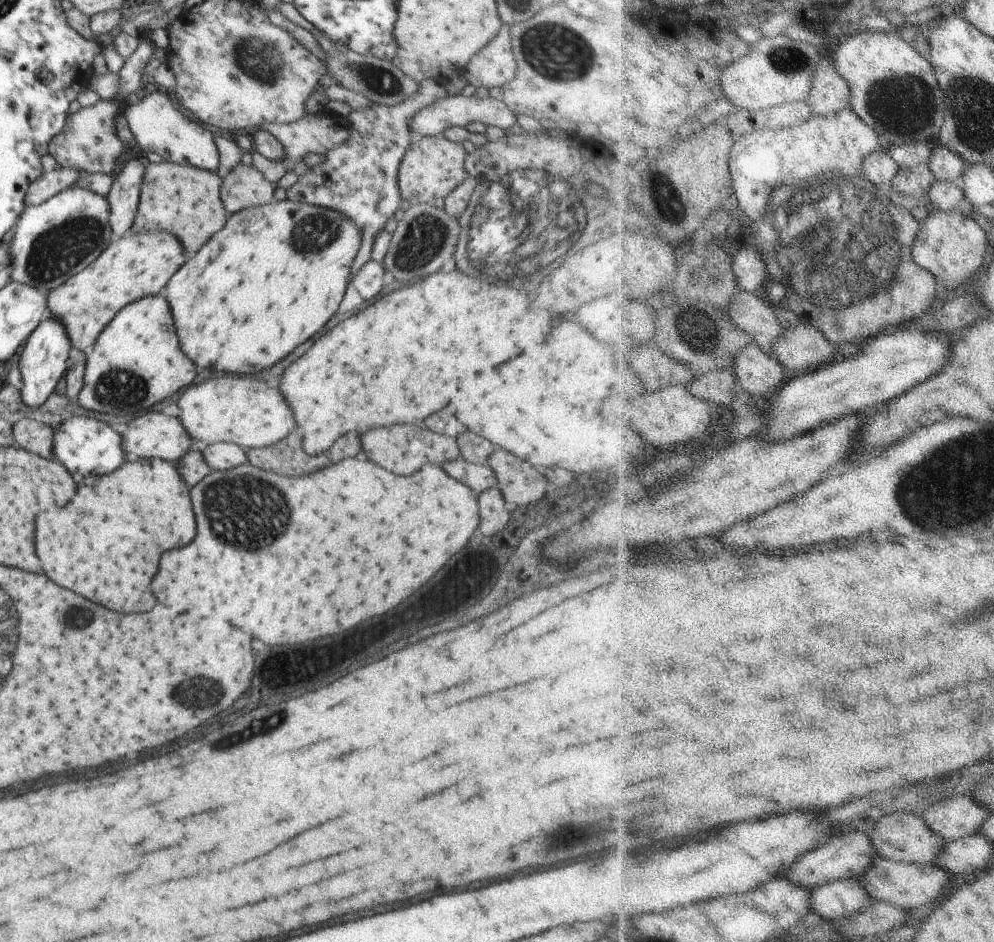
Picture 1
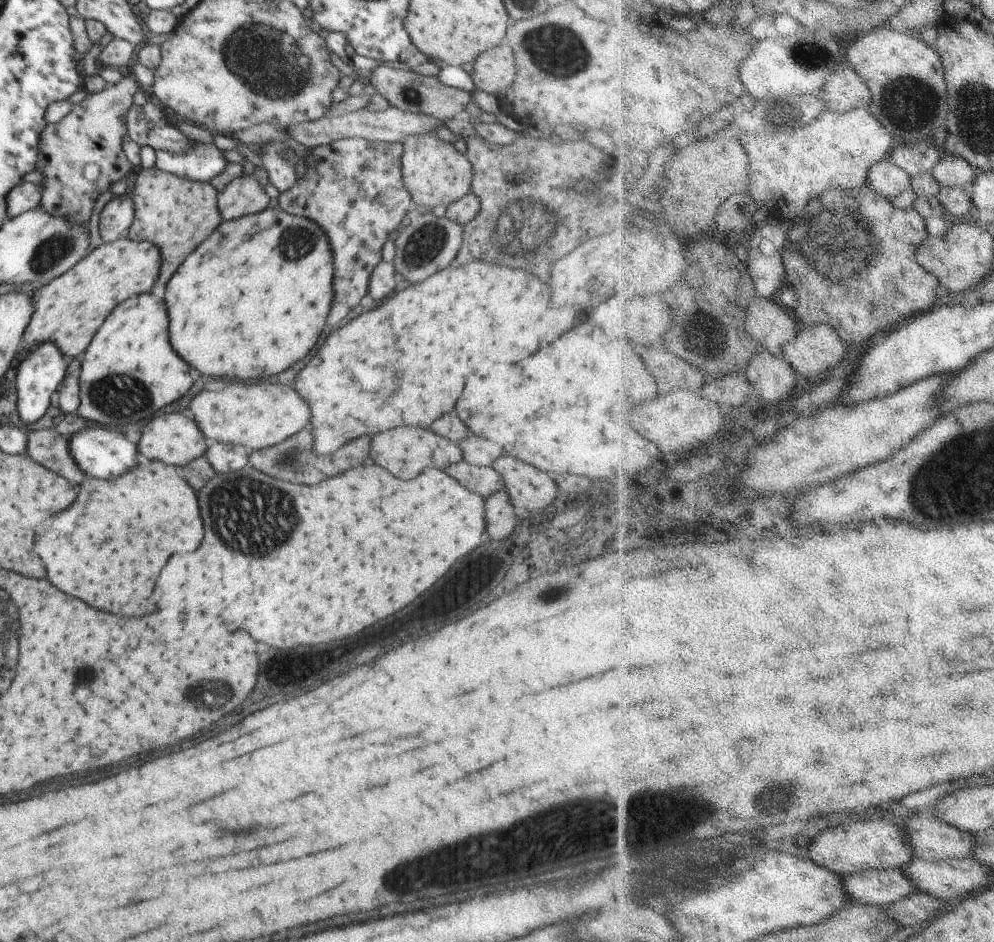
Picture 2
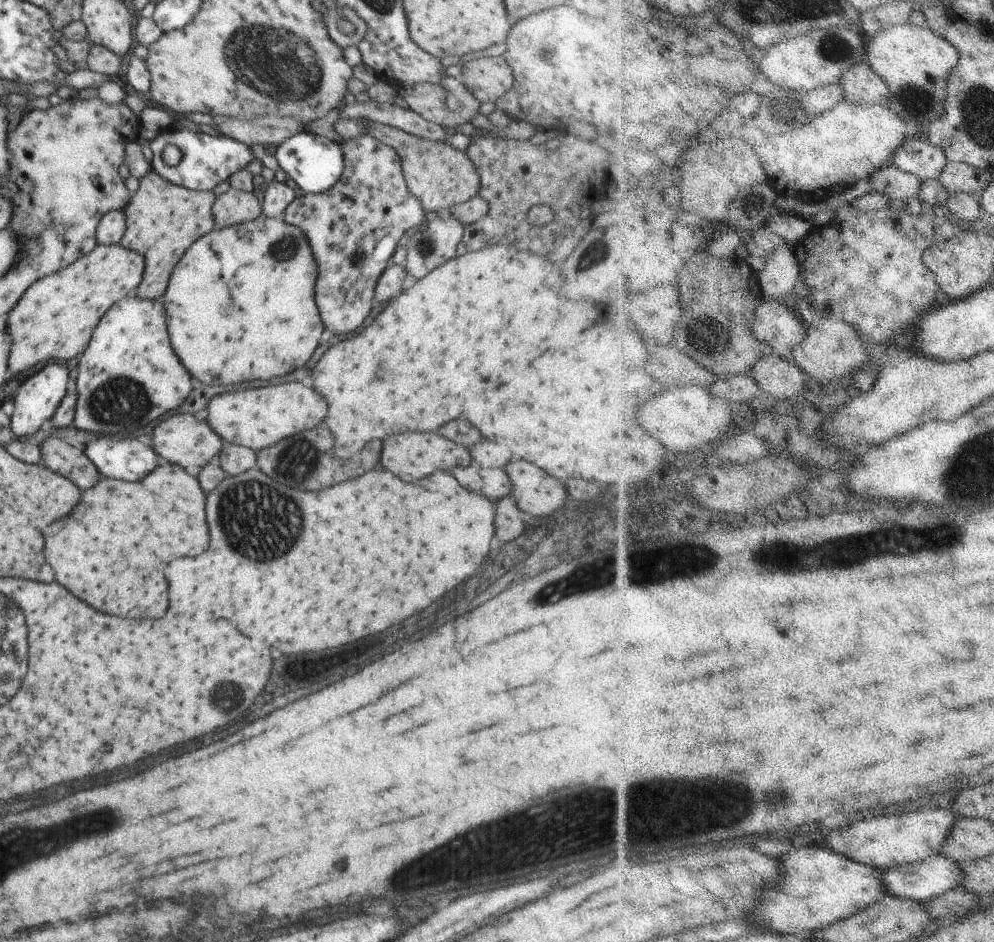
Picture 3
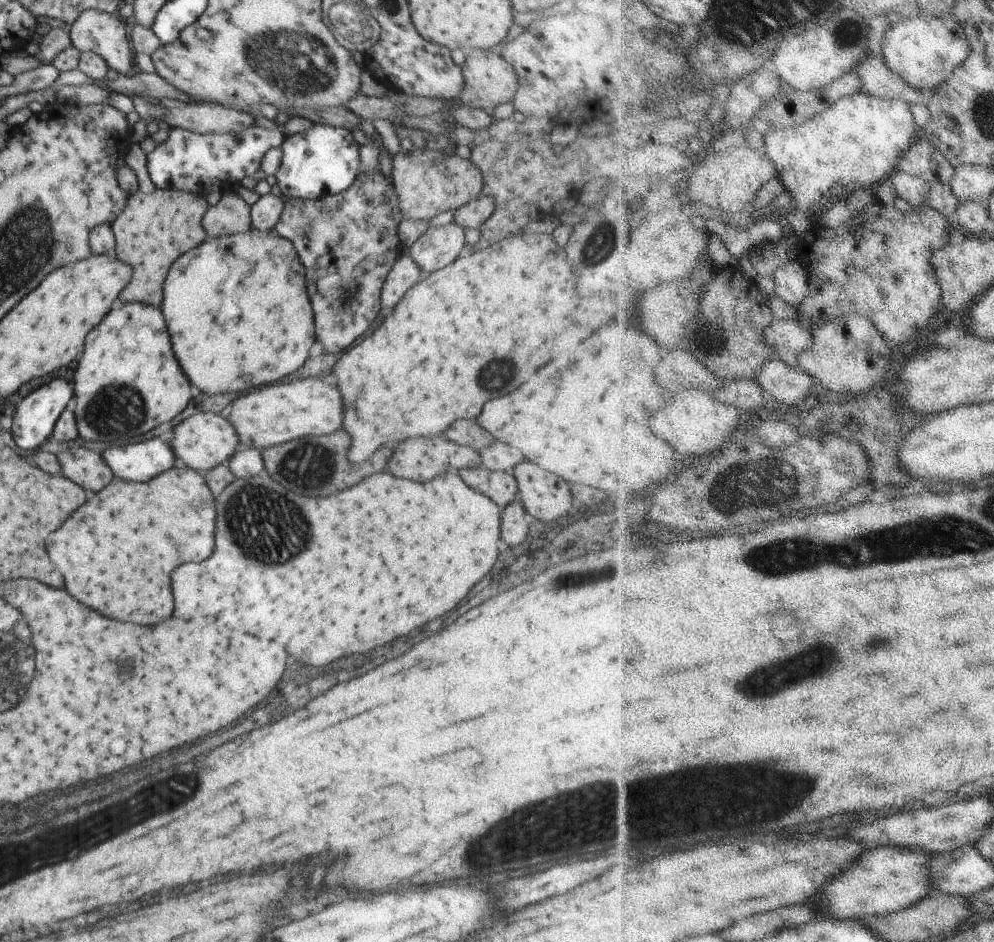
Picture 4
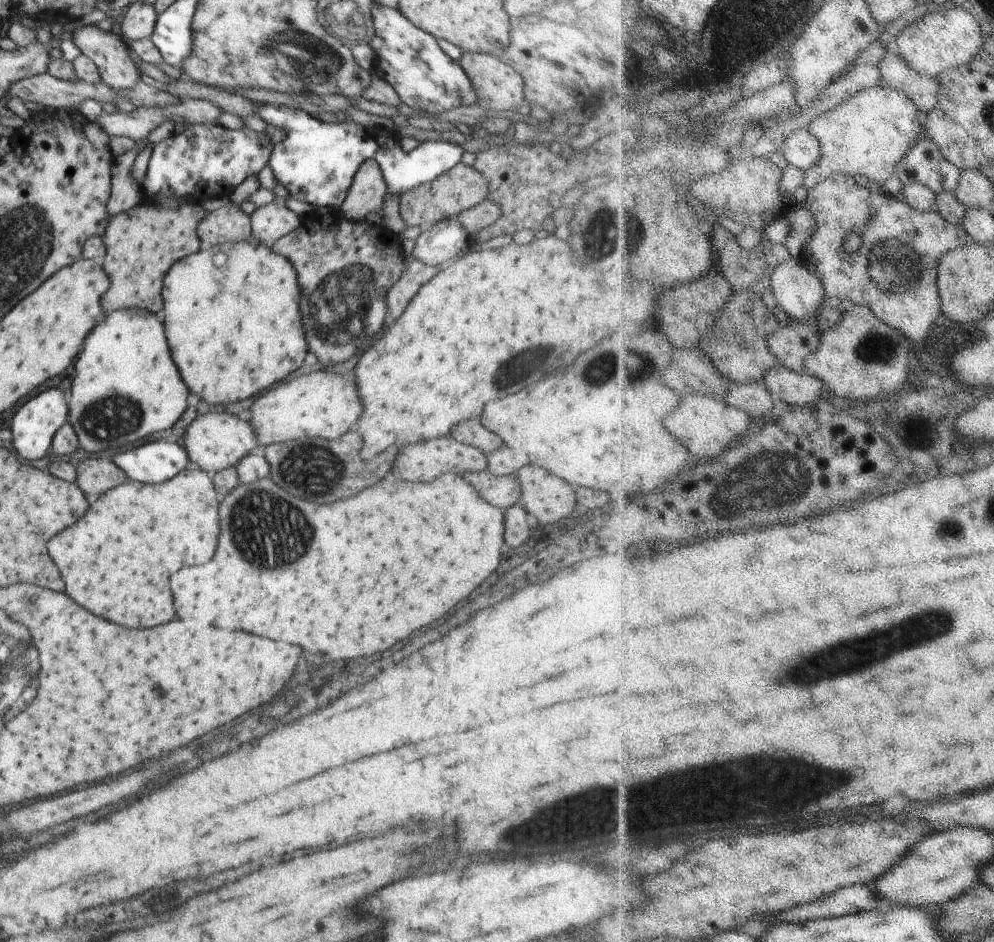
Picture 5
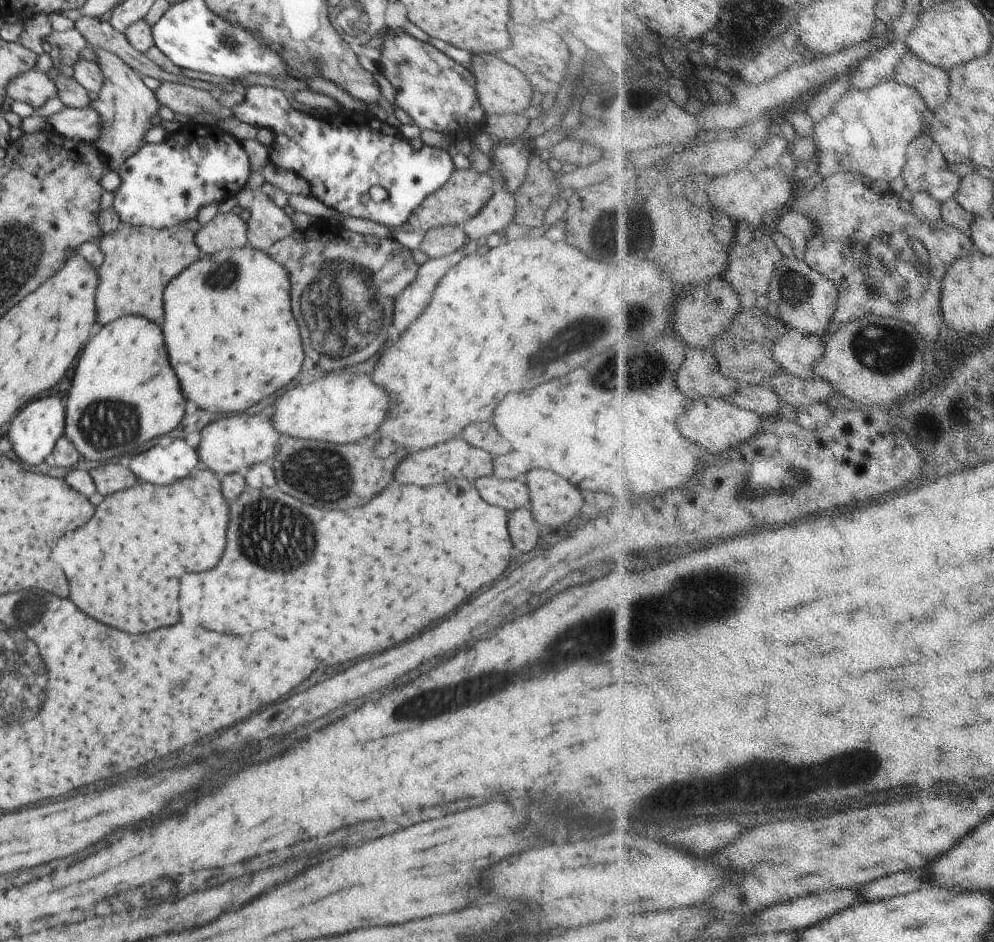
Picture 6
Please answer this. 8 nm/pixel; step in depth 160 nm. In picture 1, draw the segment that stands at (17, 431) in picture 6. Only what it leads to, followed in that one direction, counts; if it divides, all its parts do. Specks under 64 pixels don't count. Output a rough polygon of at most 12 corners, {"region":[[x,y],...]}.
{"region":[[42,321],[18,367],[24,404],[48,400],[68,369],[63,322]]}

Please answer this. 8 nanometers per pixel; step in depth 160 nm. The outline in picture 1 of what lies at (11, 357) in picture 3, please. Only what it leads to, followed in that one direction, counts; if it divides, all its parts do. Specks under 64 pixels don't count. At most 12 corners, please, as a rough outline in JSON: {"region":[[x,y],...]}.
{"region":[[126,232],[47,296],[88,352],[186,262],[170,232]]}

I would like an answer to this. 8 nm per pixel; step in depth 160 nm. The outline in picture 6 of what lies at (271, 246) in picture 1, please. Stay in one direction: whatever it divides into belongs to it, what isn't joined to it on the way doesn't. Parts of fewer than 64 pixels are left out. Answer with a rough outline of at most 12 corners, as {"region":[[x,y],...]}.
{"region":[[267,252],[204,255],[164,292],[184,396],[234,414],[304,352]]}

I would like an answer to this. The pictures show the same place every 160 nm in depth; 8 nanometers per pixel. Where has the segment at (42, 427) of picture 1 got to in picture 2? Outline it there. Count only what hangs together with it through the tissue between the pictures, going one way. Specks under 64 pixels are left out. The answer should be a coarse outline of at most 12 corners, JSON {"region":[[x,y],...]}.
{"region":[[51,428],[26,434],[26,454],[52,472],[84,480],[68,438]]}

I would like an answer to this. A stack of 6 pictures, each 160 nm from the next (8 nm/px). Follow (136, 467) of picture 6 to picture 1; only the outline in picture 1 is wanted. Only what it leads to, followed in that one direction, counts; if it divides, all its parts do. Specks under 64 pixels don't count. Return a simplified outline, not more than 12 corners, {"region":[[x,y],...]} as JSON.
{"region":[[73,414],[53,432],[53,456],[72,474],[108,474],[122,437]]}

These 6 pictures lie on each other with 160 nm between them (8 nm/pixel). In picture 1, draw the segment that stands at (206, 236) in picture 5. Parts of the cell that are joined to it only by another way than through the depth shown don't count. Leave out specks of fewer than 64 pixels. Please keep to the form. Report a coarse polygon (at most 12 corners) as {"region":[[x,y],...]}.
{"region":[[238,163],[219,195],[228,215],[272,201],[275,185]]}

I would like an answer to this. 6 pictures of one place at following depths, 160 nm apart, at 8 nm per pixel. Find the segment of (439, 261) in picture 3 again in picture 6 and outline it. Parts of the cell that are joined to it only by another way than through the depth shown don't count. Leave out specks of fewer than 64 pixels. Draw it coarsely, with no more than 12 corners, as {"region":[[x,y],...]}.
{"region":[[461,225],[423,232],[420,250],[430,258],[458,251],[468,240]]}

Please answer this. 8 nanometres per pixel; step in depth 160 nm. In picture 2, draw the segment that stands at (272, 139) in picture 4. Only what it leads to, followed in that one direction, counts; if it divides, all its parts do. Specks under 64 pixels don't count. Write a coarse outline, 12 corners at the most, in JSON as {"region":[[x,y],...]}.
{"region":[[212,142],[183,155],[156,151],[155,166],[213,182],[230,165]]}

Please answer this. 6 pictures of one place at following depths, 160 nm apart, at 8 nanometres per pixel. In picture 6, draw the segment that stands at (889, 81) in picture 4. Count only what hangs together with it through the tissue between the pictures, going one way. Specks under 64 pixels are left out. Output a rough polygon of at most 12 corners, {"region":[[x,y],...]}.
{"region":[[915,54],[894,79],[918,88],[935,112],[950,101],[951,72]]}

